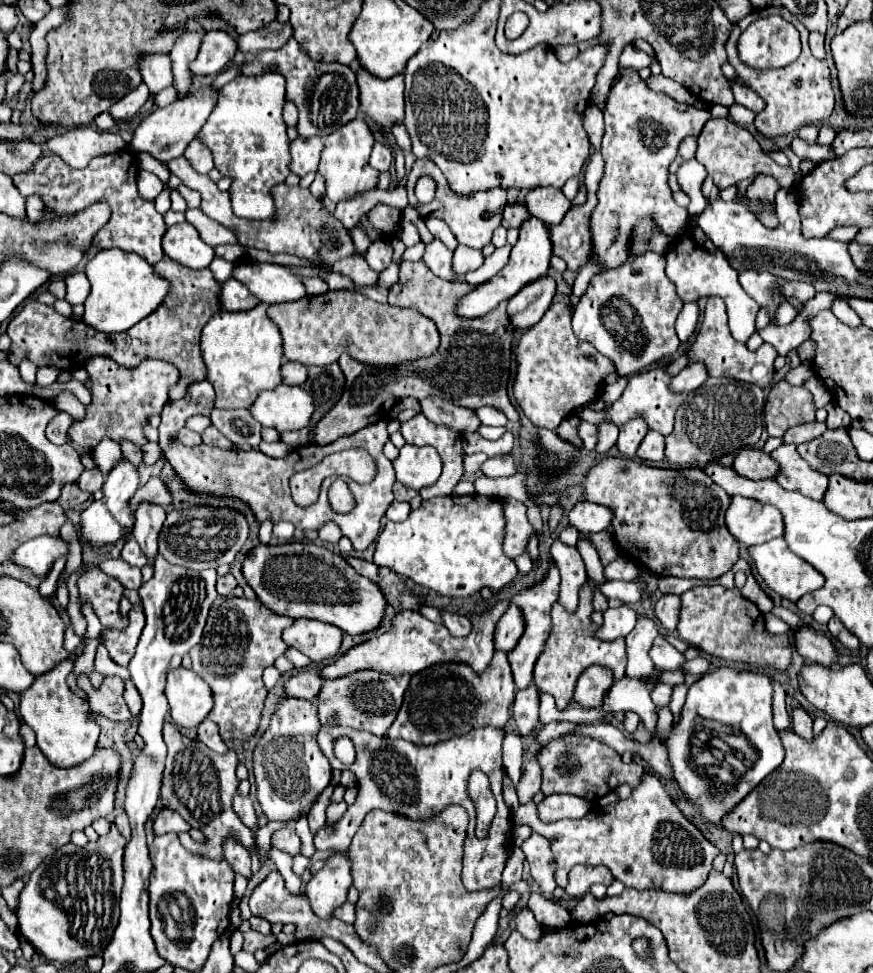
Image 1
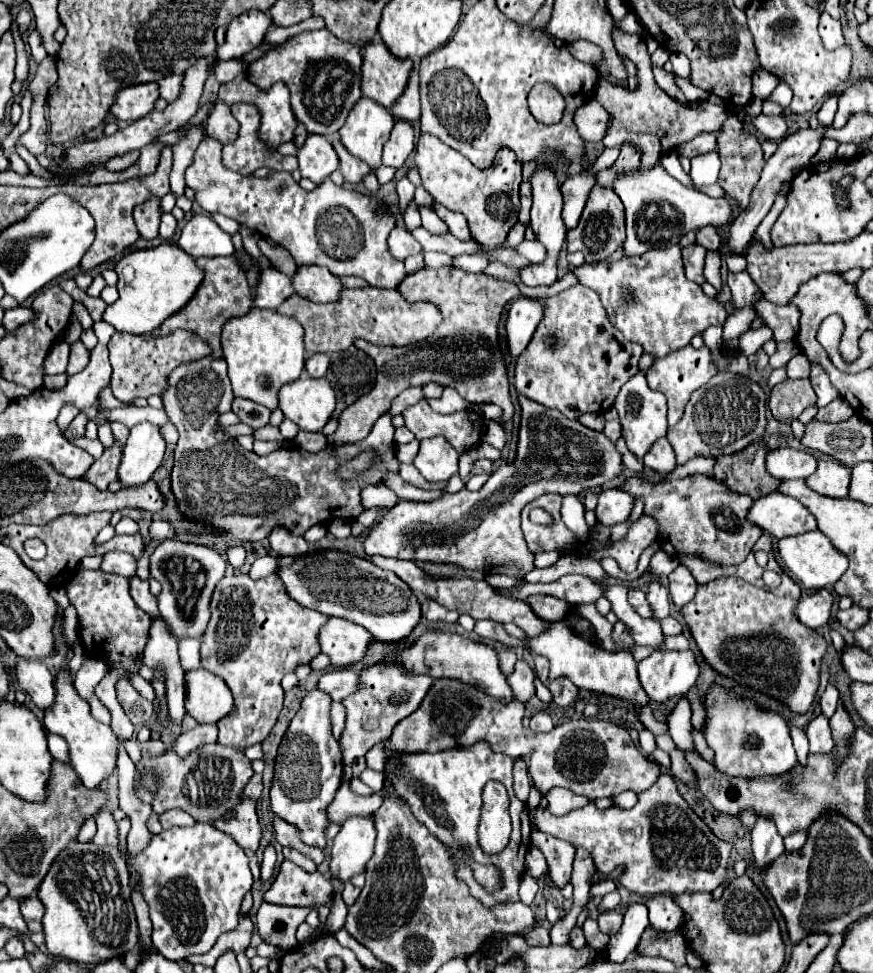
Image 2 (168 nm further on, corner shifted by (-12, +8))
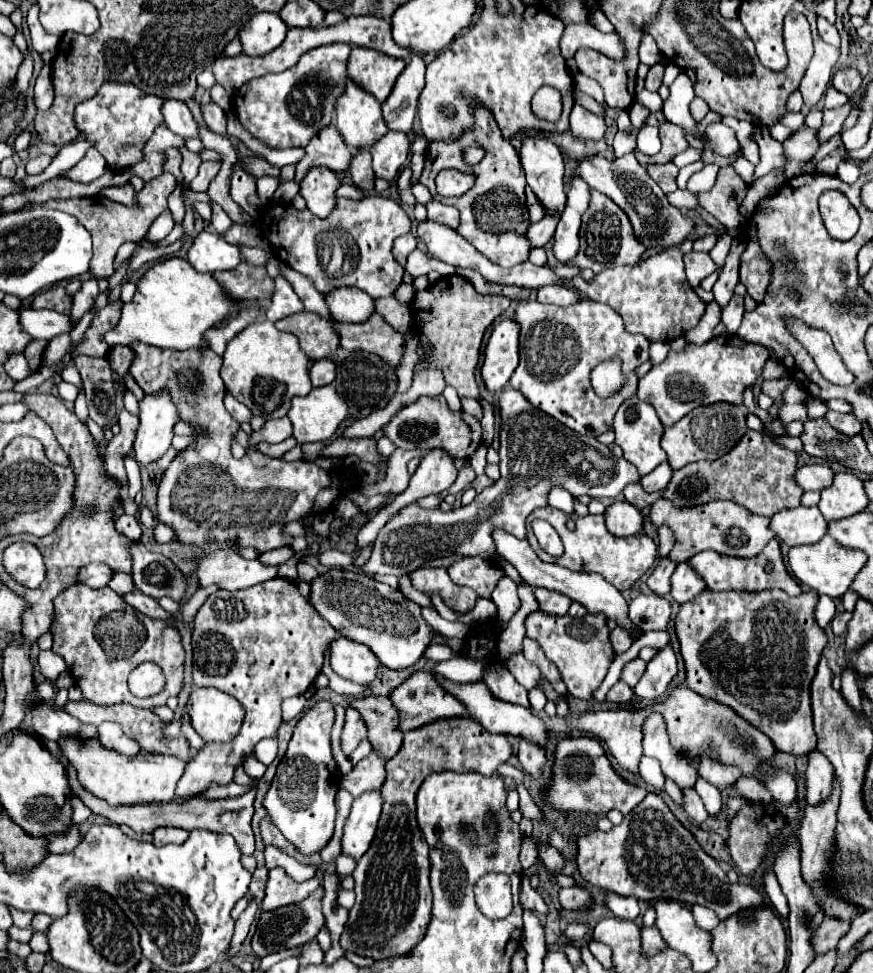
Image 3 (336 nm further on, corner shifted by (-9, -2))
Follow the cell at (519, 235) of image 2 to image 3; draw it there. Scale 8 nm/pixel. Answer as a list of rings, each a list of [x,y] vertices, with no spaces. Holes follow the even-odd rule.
[[[543,217],[539,223],[531,225],[527,231],[527,239],[531,247],[545,247],[545,243],[553,237],[555,233],[555,225],[559,219],[555,217]]]

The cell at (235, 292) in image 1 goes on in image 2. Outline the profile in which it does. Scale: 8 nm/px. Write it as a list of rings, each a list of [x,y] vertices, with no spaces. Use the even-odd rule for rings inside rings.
[[[270,267],[260,273],[260,285],[254,295],[254,307],[276,309],[292,295],[294,295],[292,279],[280,273],[276,267]]]

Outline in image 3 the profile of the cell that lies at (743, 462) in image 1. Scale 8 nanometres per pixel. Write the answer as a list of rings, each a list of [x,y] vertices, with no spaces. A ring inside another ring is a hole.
[[[803,465],[795,471],[795,483],[803,491],[821,491],[831,485],[833,471],[825,465]]]

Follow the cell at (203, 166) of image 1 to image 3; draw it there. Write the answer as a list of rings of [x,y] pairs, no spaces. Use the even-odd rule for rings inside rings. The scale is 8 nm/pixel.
[[[207,103],[203,107],[203,121],[207,123],[207,127],[217,133],[217,135],[225,135],[227,137],[227,119],[225,119],[225,113],[219,105],[215,103]]]

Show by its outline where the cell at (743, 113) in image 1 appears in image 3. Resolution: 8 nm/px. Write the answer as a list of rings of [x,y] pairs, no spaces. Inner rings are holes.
[[[785,113],[783,117],[779,117],[779,123],[781,123],[781,125],[785,125],[785,127],[789,127],[791,131],[801,129],[803,121],[805,121],[805,117],[803,117],[801,113]]]

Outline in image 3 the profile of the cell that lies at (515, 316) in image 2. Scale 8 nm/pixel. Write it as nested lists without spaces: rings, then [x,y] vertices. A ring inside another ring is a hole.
[[[505,319],[493,327],[485,347],[485,363],[481,367],[483,381],[489,391],[501,391],[511,379],[519,363],[519,327],[515,319]]]

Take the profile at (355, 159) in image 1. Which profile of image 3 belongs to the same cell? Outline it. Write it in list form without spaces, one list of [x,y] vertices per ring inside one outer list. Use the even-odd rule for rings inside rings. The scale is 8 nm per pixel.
[[[347,81],[347,91],[337,99],[335,127],[341,131],[345,145],[351,149],[369,149],[389,129],[381,117],[381,103],[353,81]]]

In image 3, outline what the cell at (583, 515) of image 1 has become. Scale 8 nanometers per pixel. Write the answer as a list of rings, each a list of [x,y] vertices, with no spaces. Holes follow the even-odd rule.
[[[615,501],[605,511],[605,525],[617,537],[643,533],[643,515],[627,501]]]

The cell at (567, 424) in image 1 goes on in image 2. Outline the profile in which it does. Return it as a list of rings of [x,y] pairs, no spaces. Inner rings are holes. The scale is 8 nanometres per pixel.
[[[586,413],[582,417],[578,417],[580,423],[584,423],[586,427],[592,427],[594,431],[602,431],[604,429],[604,417],[602,413]]]

